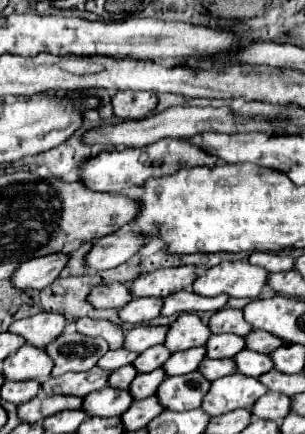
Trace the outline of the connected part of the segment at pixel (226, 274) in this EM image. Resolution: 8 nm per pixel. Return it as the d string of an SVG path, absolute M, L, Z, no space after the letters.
M220 262L194 282L194 292L218 296L226 292L234 298L258 298L268 282L270 272L250 262Z

